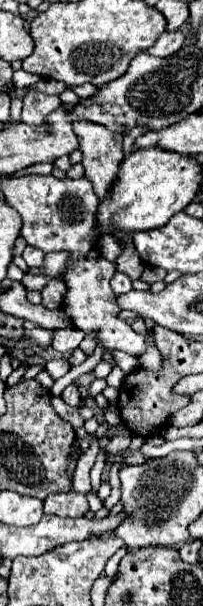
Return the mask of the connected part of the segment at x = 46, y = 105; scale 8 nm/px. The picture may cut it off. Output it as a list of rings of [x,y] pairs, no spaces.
[[[28,93],[24,97],[22,121],[26,125],[44,125],[46,117],[62,105],[60,97],[44,95],[44,93]]]

